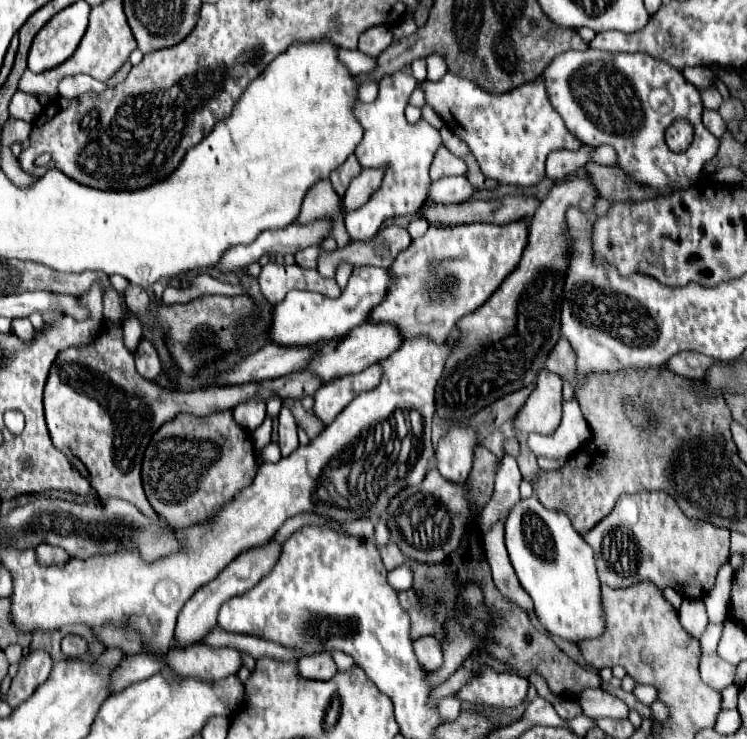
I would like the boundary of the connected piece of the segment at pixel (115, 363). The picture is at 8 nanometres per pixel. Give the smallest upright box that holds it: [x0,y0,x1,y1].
[44,325,322,519]

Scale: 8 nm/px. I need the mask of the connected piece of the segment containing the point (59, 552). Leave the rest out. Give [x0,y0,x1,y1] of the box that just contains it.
[36,543,70,563]

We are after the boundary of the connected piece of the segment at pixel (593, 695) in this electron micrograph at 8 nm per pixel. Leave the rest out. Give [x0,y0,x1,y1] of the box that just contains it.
[578,689,628,719]

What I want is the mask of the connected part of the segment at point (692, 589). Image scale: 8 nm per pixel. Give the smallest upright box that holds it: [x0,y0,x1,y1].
[584,493,730,599]

